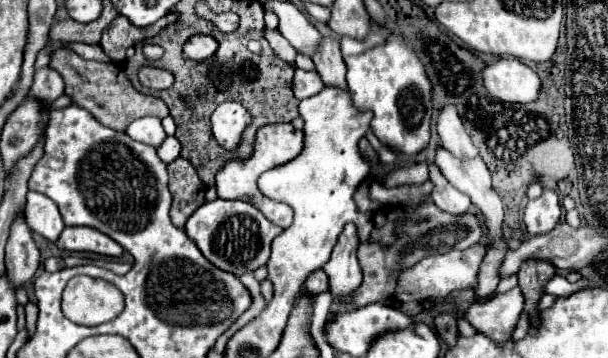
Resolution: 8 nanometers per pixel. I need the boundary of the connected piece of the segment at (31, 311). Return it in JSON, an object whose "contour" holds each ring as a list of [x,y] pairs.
{"contour":[[[29,303],[25,311],[27,311],[27,341],[29,341],[29,337],[33,337],[35,327],[37,327],[37,305]]]}

